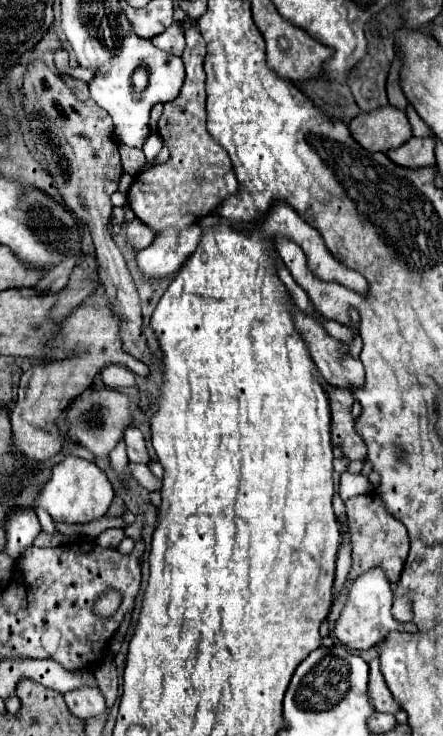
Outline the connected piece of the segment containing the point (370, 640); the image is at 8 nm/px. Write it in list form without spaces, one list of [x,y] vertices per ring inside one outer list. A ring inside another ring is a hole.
[[[371,569],[365,575],[357,577],[349,589],[349,597],[345,603],[345,609],[341,611],[341,617],[333,629],[335,637],[351,647],[351,649],[371,649],[385,641],[385,637],[391,631],[401,631],[401,633],[413,633],[415,625],[413,623],[399,623],[391,615],[391,603],[393,603],[393,591],[391,585],[381,569]]]

